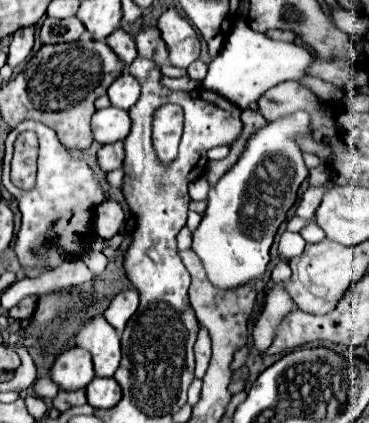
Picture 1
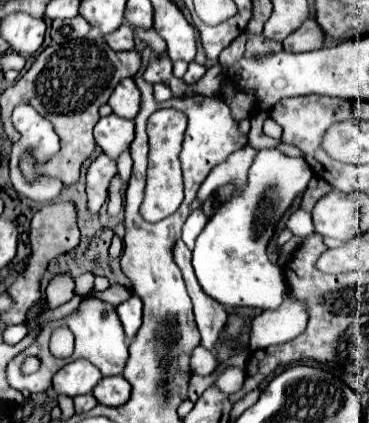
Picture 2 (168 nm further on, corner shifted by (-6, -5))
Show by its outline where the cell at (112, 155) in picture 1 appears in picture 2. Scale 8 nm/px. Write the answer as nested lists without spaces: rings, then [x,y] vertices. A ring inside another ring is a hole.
[[[102,153],[98,159],[92,161],[92,165],[88,167],[88,213],[92,217],[92,213],[98,213],[100,207],[106,203],[108,197],[108,185],[112,181],[112,177],[118,173],[116,161],[112,161],[112,157],[108,157],[106,153]]]

